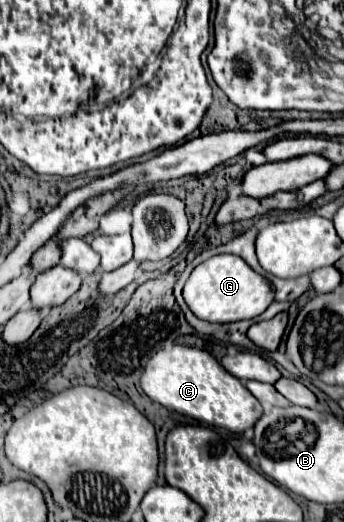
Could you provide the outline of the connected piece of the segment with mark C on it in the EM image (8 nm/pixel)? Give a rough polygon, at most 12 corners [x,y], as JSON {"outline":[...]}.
{"outline":[[167,338],[141,388],[235,434],[263,414],[209,352]]}

